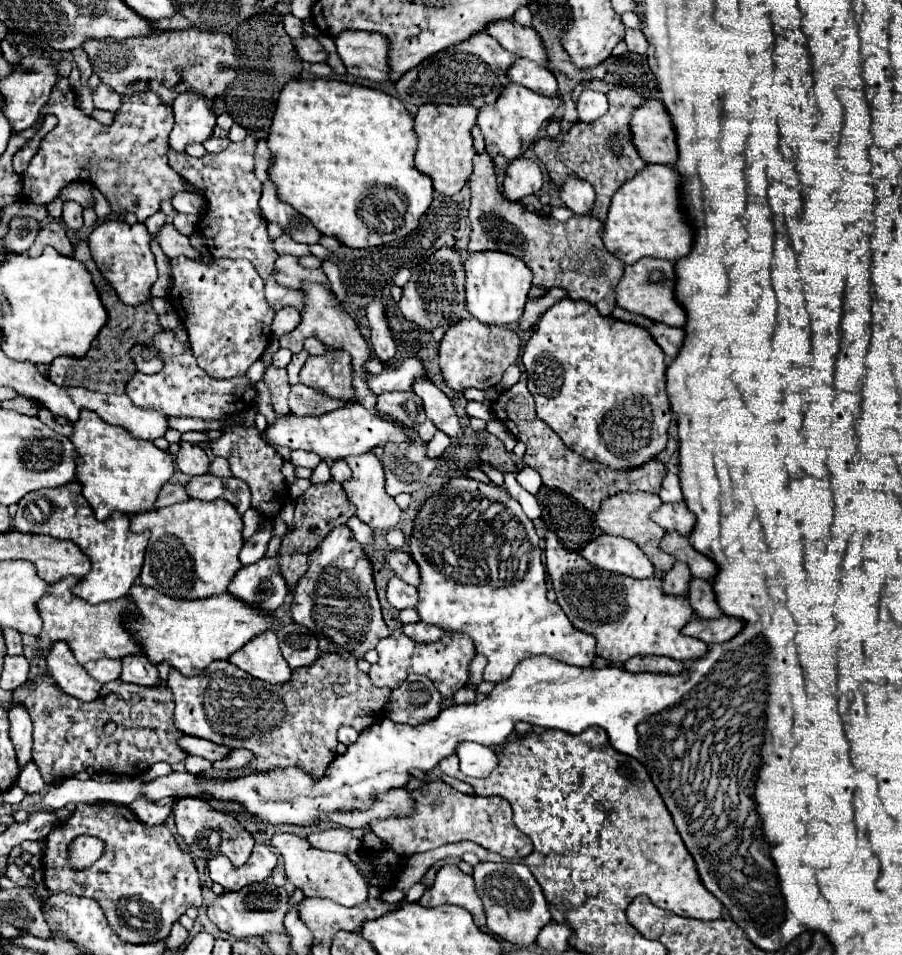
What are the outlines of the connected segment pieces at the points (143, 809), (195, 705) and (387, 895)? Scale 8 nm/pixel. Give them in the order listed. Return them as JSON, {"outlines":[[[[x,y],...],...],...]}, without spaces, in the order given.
{"outlines":[[[[144,798],[134,800],[132,802],[132,810],[136,812],[136,816],[138,816],[140,822],[150,824],[150,826],[164,824],[166,818],[172,814],[172,806],[156,806],[154,802],[144,800]]],[[[326,654],[310,664],[308,668],[298,668],[292,672],[292,680],[284,684],[268,684],[264,680],[252,678],[250,674],[234,668],[228,660],[212,662],[200,676],[182,676],[176,670],[170,670],[166,680],[168,688],[174,694],[174,726],[198,738],[208,738],[210,742],[228,746],[228,748],[246,748],[256,756],[256,768],[268,772],[274,768],[304,768],[310,776],[324,776],[328,764],[336,758],[336,732],[340,726],[352,726],[356,732],[362,732],[378,720],[378,712],[388,706],[390,690],[378,688],[370,682],[368,674],[360,672],[356,658],[342,658],[338,654]]],[[[391,887],[382,892],[380,897],[381,902],[386,902],[387,904],[394,904],[404,899],[405,893],[398,889],[397,887]]]]}

